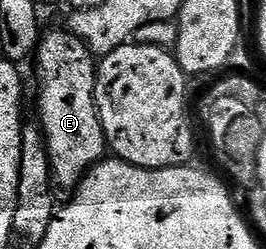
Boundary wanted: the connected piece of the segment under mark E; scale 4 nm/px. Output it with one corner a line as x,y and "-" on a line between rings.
53,29
50,33
48,30
37,46
35,62
37,77
41,80
37,113
41,116
39,124
49,149
54,186
58,190
73,191
81,184
81,178
106,156
107,142
93,98
97,78
95,58
85,42
74,33
61,29

